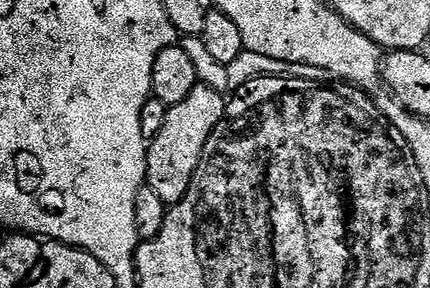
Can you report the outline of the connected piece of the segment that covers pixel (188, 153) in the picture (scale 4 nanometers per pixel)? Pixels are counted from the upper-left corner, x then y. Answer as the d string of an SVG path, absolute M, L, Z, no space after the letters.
M197 82L194 89L178 105L168 108L166 125L162 125L162 133L148 143L148 178L146 186L154 189L158 197L166 205L180 203L182 197L190 189L190 181L198 169L198 161L206 149L206 141L214 133L214 129L222 121L226 99L223 94Z

